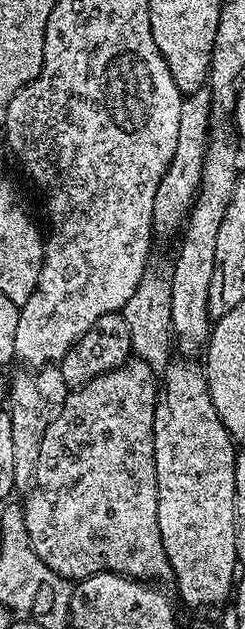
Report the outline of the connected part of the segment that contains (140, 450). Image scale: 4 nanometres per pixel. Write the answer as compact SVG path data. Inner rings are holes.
M131 356L123 366L117 366L112 372L104 372L96 376L96 380L88 380L88 384L71 389L67 393L62 410L48 424L48 432L44 432L44 440L40 444L40 457L36 460L34 484L24 498L26 515L26 535L40 560L52 568L61 578L81 580L91 578L94 574L123 574L126 578L139 580L158 580L154 578L171 577L170 562L166 558L164 540L160 534L158 519L158 485L156 484L156 464L154 463L154 413L158 403L160 389L159 375L142 358Z

